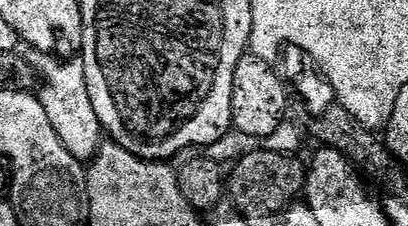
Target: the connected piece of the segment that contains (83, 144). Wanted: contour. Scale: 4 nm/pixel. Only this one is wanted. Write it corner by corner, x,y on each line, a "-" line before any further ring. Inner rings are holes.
35,53
32,65
39,75
46,77
46,91
41,91
42,103
46,105
48,118
52,120
59,138
79,160
90,160
97,155
104,142
104,127
98,119
95,95
90,95
86,83
86,70
77,66
74,60
59,60
53,54
-
103,134
103,138
102,138
-
87,158
87,159
86,159

